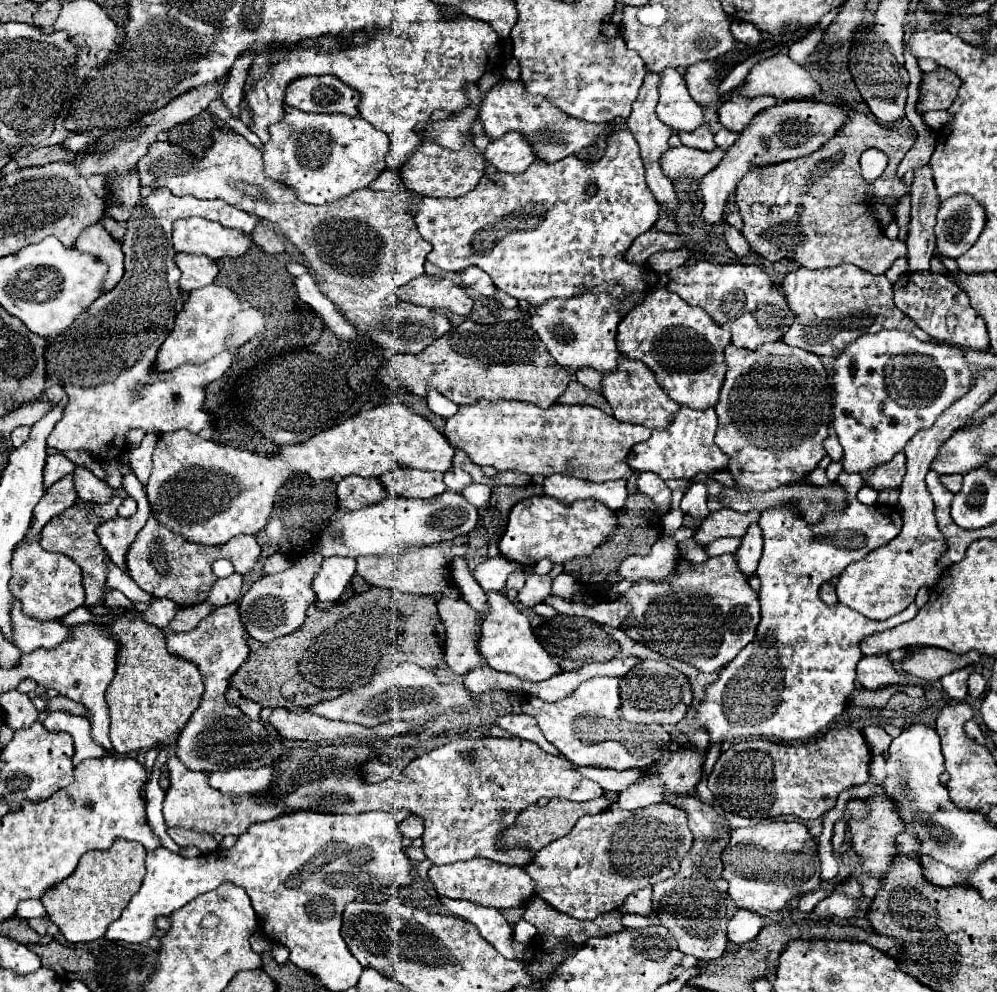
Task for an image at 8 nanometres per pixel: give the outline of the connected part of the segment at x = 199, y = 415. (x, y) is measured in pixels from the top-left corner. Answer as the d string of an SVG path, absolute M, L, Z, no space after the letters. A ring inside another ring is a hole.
M167 188L153 190L147 198L141 200L141 204L133 210L131 218L127 220L127 234L123 240L123 252L125 252L125 274L121 282L101 294L93 306L81 314L59 338L51 340L45 350L45 370L49 376L59 378L61 386L65 388L69 402L65 406L61 422L53 428L49 434L49 446L57 452L69 452L69 450L87 450L95 458L119 458L119 454L125 448L125 434L133 428L143 428L151 434L165 434L175 432L179 428L185 428L189 432L199 432L203 428L209 428L213 418L203 410L205 402L205 386L217 378L221 378L231 362L231 352L221 352L209 362L201 366L183 364L177 370L157 374L153 372L153 362L157 356L159 346L165 342L165 338L173 330L175 322L175 300L179 296L179 268L175 266L175 250L171 244L171 232L173 222L179 218L191 218L199 216L211 222L219 222L227 228L237 228L243 232L253 232L259 218L255 214L247 214L223 200L201 200L195 196L173 196Z

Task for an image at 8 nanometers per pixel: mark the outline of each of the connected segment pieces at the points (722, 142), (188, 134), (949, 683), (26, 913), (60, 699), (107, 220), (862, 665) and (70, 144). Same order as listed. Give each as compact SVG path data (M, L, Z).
M721 128L721 130L715 134L715 144L717 144L719 148L729 148L729 146L735 144L737 138L739 138L737 132L731 132L731 130L727 130L727 128Z
M205 110L201 116L191 118L191 122L171 128L169 142L179 144L191 154L203 154L205 146L211 144L211 132L215 128L217 128L217 122L213 122L213 116Z
M969 666L969 668L961 668L955 670L951 674L947 674L941 682L943 682L943 690L949 694L949 698L953 700L963 700L967 696L967 678L977 672L977 666Z
M23 900L17 906L17 916L25 918L25 920L29 920L29 918L41 918L41 916L45 918L47 912L45 912L41 900Z
M55 696L51 700L47 700L47 710L63 710L63 712L69 712L69 714L75 714L75 716L87 716L87 708L71 698L65 698L65 696Z
M105 216L103 220L101 220L101 224L105 226L105 230L115 238L115 240L123 240L123 234L125 234L125 228L123 228L123 224L119 224L119 222L115 222L111 216Z
M863 656L856 667L857 681L868 690L877 690L884 686L897 684L899 673L894 669L893 662L883 656Z
M73 134L73 136L69 136L65 142L63 142L63 146L65 148L69 148L69 150L75 150L75 152L83 152L87 150L87 146L92 144L96 139L91 136L85 136L85 134Z

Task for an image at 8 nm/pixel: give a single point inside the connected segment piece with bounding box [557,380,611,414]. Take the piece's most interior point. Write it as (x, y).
(576, 393)

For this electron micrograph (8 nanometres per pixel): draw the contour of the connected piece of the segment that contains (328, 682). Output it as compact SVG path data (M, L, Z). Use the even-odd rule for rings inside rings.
M371 586L367 592L355 594L347 602L333 606L331 610L321 610L315 604L307 610L305 624L295 630L293 634L275 638L273 642L261 644L253 638L247 640L249 644L249 658L231 678L231 686L241 692L241 696L259 702L267 708L307 708L311 704L337 698L347 694L359 686L365 686L379 670L387 666L397 666L403 662L413 662L425 670L437 670L439 660L443 658L443 642L445 630L441 628L439 612L437 612L437 596L417 596L417 594L403 594L387 588Z

